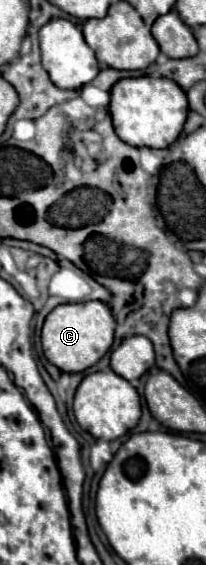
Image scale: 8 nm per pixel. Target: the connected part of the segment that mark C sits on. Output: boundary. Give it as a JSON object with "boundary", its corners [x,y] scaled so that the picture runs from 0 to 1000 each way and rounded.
{"boundary":[[[490,533],[286,540],[228,558],[209,575],[199,586],[209,625],[296,657],[383,660],[461,646],[539,618],[549,586],[558,586],[558,565],[539,558],[539,547]]]}

